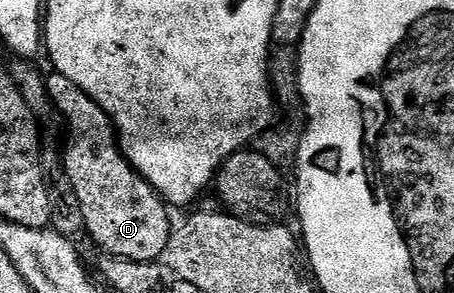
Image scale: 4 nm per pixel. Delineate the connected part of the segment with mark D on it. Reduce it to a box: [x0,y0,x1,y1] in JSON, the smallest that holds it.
[47,73,173,262]

